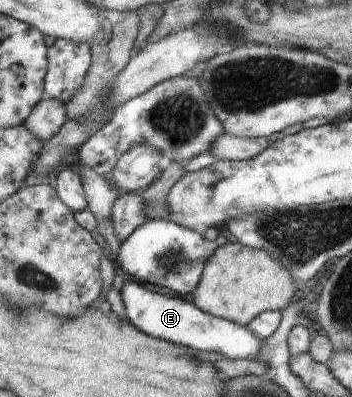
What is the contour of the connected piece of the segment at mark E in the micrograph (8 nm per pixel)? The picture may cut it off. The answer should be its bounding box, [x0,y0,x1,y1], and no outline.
[120,280,263,359]

